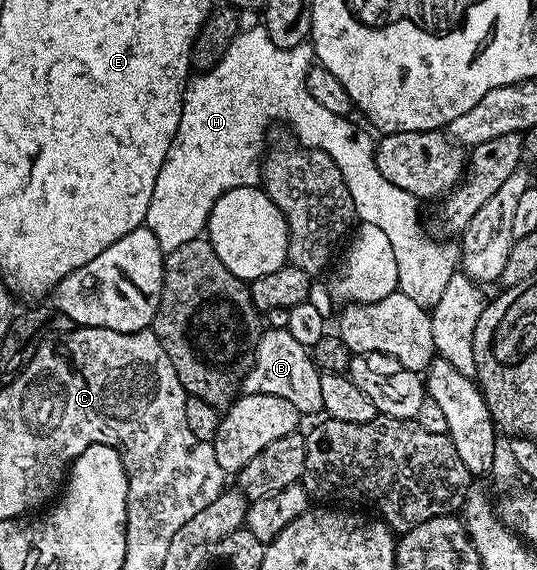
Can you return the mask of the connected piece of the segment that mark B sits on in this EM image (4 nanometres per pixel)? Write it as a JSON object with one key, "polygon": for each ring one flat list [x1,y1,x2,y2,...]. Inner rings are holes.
{"polygon":[[269,328,258,336,252,362,240,384,241,394,267,395,268,397,284,397,303,416,322,411,320,397,320,377,323,372,314,364,311,352,292,333,284,328]]}

